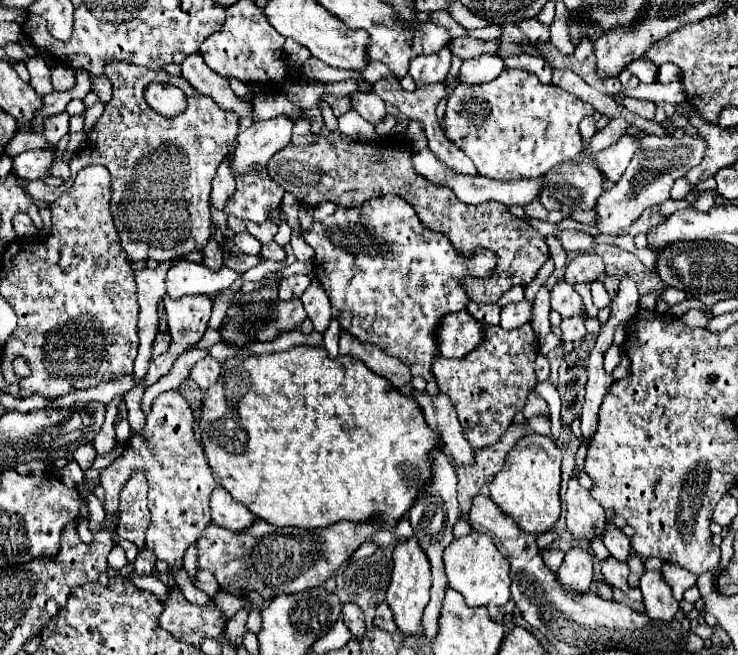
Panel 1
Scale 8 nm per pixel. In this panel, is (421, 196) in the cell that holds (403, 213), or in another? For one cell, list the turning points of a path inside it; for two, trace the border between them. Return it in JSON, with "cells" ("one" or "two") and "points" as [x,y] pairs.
{"cells":"two","points":[[349,208],[361,207],[367,200],[387,194],[400,196],[415,209],[421,222],[427,228],[442,232],[449,238],[451,244]]}

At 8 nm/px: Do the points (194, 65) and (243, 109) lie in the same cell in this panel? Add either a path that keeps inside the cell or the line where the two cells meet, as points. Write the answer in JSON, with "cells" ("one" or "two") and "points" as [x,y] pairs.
{"cells":"one","points":[[216,90]]}

